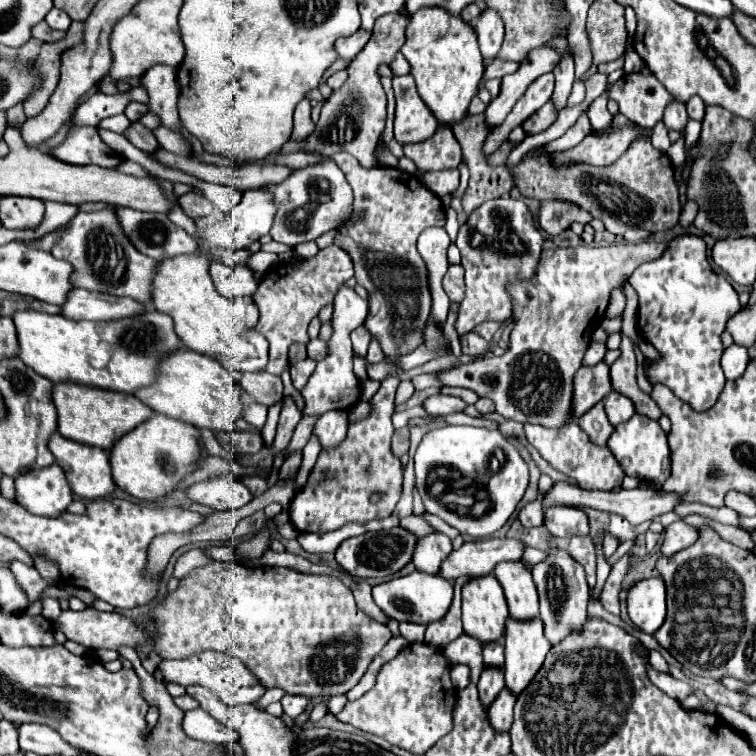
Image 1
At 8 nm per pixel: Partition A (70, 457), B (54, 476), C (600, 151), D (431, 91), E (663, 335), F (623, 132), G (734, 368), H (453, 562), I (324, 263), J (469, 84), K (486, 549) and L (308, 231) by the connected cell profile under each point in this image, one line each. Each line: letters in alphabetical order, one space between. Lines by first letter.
A
B
C F
D J
E
G
H K
I
L

